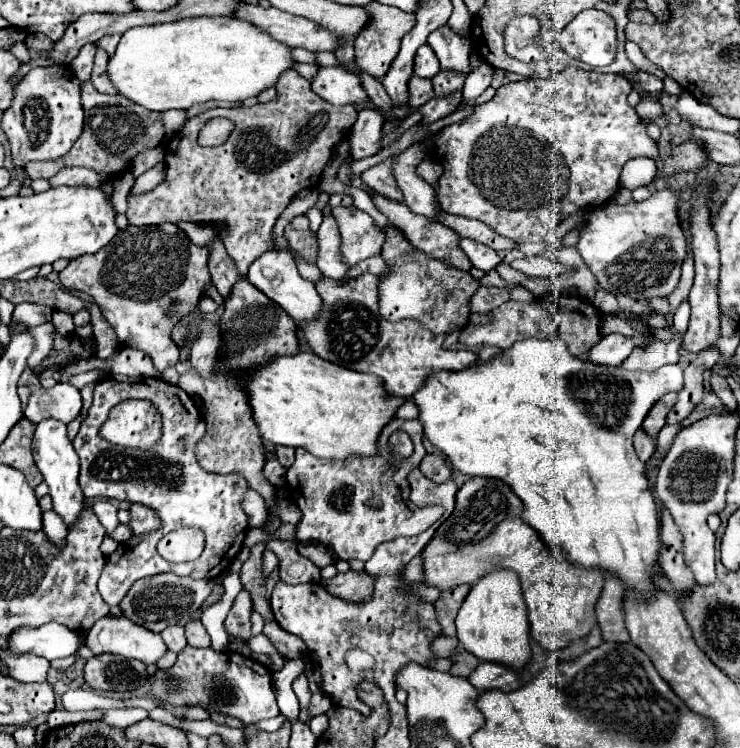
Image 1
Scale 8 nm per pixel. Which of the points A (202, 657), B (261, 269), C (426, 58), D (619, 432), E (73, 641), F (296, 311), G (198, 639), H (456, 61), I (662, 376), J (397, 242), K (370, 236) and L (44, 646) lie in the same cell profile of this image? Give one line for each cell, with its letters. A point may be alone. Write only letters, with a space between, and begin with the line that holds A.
A
B F
C
D I
E L
G
H
J
K

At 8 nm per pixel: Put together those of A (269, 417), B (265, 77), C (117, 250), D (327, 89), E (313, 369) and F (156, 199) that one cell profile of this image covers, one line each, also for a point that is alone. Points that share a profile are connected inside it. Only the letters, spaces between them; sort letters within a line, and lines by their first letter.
A E
B
C
D
F

